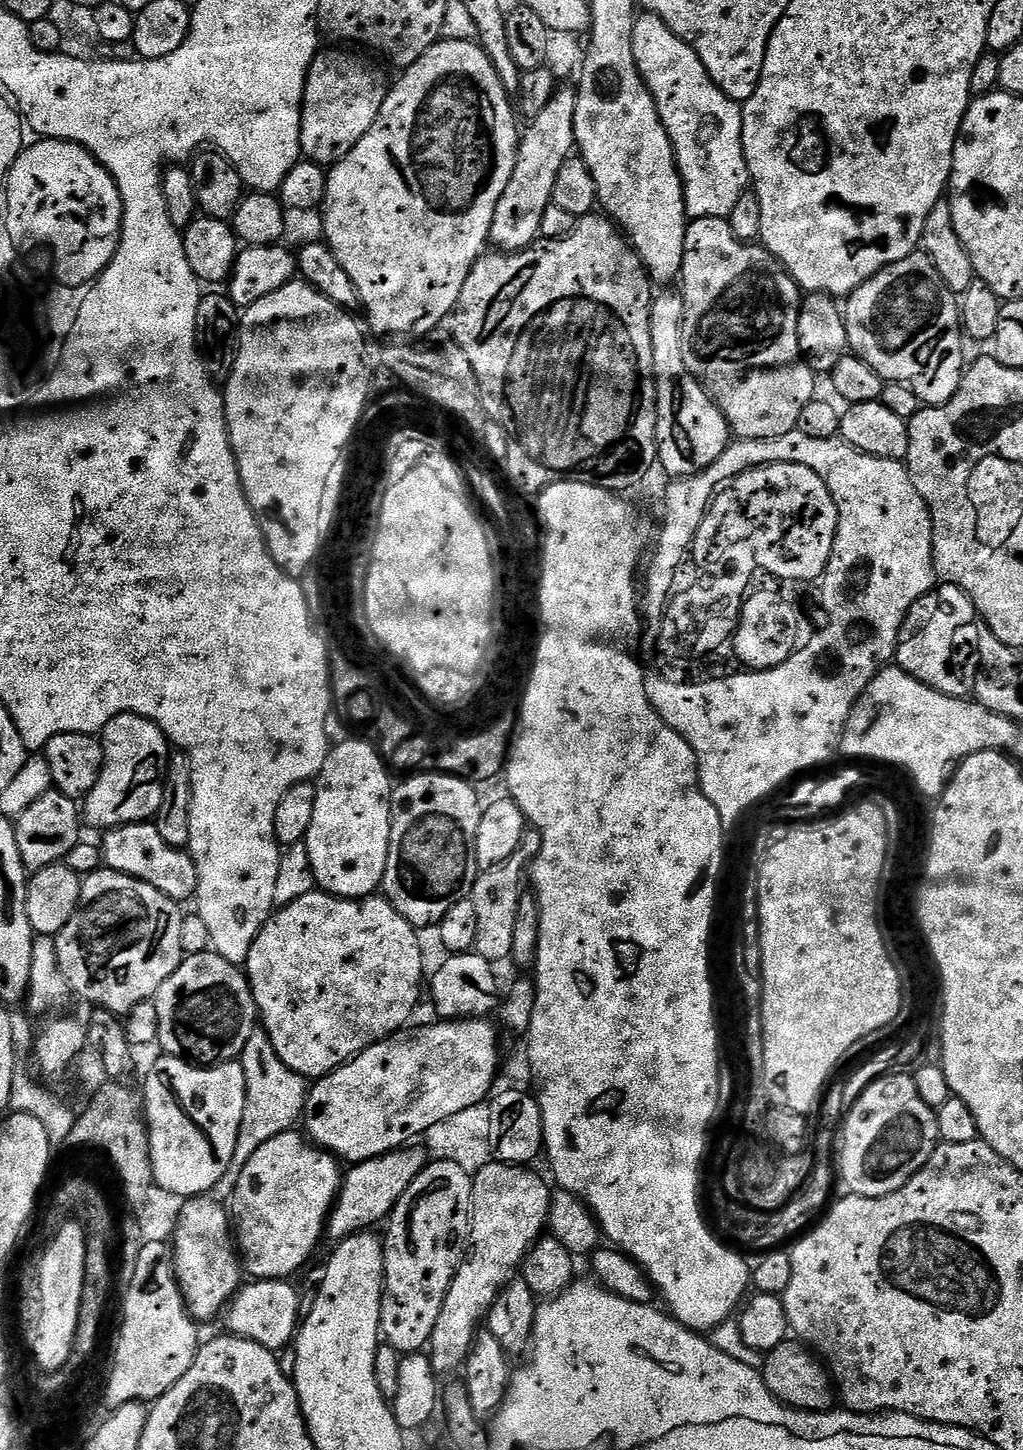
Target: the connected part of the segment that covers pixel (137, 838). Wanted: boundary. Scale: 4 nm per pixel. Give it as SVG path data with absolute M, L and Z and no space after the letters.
M155 823L124 824L120 828L107 829L103 836L102 860L107 867L154 886L154 890L177 902L191 901L195 897L198 870L191 855L185 849L170 846L170 842L158 834Z

